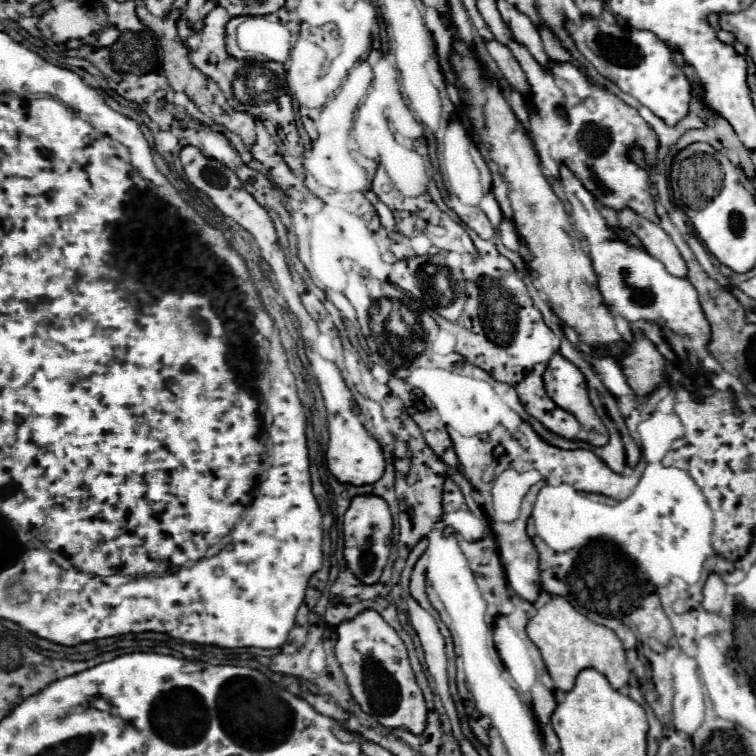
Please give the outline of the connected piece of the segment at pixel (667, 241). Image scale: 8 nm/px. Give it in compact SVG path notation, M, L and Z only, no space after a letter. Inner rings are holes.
M632 210L618 212L618 218L620 218L620 226L626 230L632 230L640 238L642 246L652 256L656 256L672 276L678 276L678 278L688 276L688 264L680 256L672 238L658 224L634 214Z

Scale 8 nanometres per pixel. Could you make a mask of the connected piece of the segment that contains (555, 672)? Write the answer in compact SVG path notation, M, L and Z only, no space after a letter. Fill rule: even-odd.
M552 596L552 600L544 604L534 618L530 618L526 634L540 648L546 670L552 676L554 686L562 692L572 688L578 672L584 668L594 668L604 674L616 690L628 684L630 670L626 668L626 654L620 638L610 628L588 620L562 596Z

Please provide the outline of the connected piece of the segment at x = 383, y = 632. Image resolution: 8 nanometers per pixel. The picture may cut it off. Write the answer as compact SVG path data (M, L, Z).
M360 612L360 616L342 622L338 628L336 658L346 674L346 682L356 704L386 728L404 728L422 734L426 728L426 704L416 684L406 646L378 612Z

